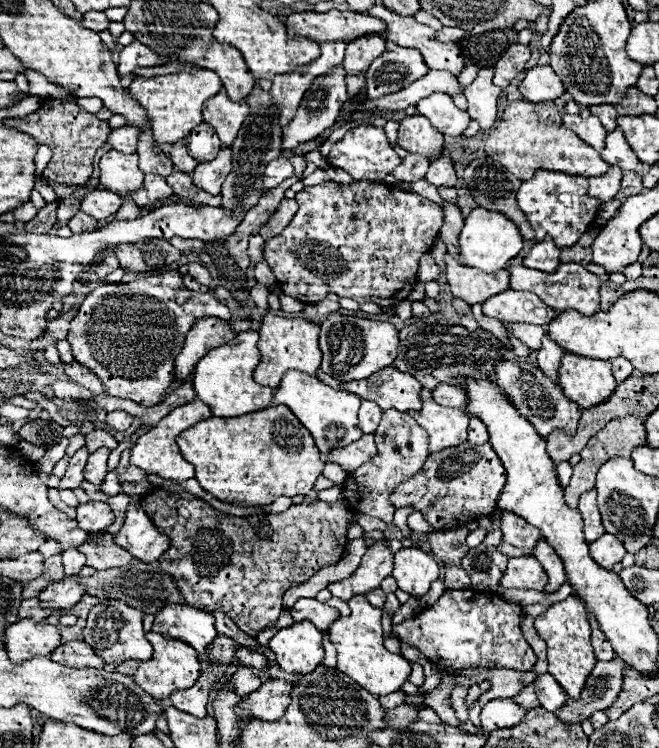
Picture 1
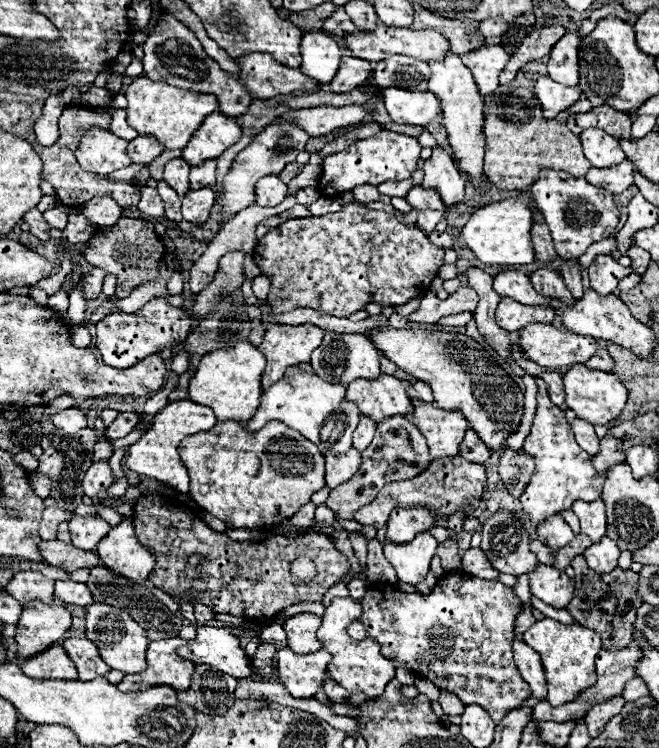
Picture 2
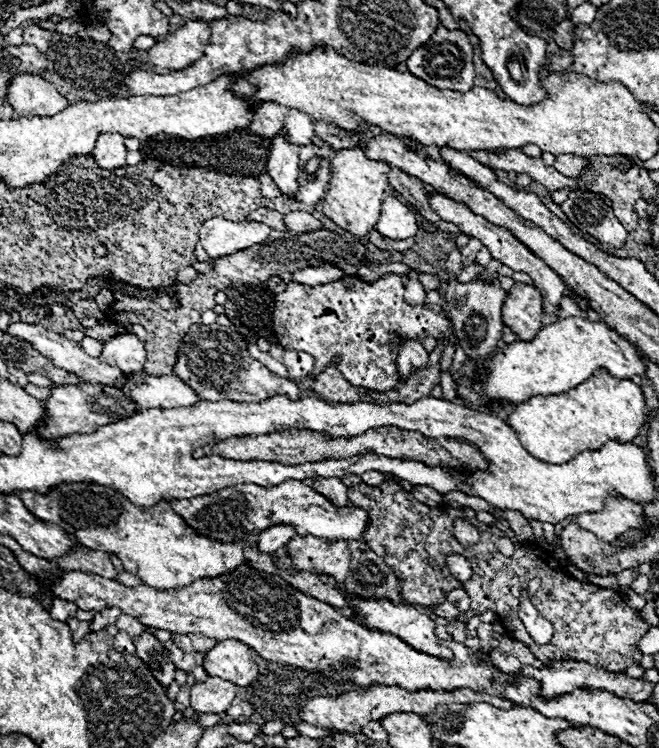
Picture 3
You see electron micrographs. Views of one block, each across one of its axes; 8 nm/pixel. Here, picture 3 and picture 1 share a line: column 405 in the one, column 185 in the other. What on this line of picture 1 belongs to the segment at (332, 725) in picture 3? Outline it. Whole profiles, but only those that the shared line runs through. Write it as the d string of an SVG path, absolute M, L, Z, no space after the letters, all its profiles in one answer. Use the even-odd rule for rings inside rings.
M204 670L192 688L174 692L170 696L170 704L182 712L196 716L196 718L206 718L208 696L214 686L214 680L216 680L216 676L210 670Z

